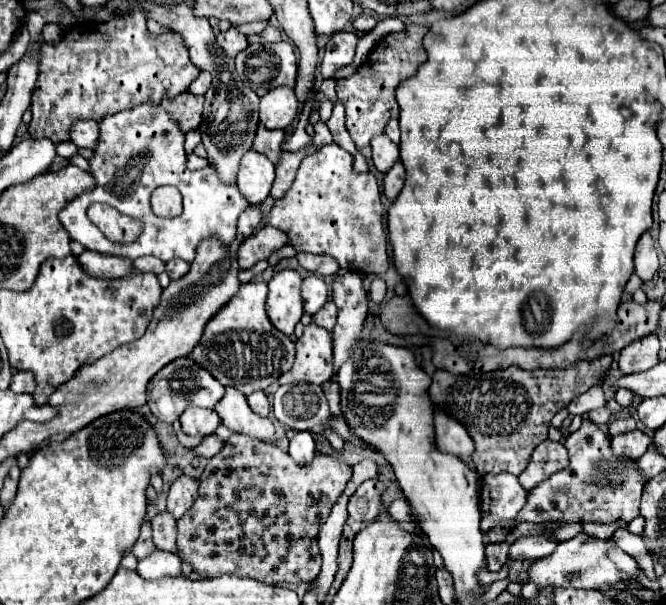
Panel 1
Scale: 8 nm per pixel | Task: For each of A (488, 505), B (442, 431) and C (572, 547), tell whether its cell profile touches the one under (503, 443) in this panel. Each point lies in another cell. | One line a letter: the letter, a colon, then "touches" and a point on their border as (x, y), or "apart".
A: touches (500, 472)
B: touches (464, 425)
C: apart

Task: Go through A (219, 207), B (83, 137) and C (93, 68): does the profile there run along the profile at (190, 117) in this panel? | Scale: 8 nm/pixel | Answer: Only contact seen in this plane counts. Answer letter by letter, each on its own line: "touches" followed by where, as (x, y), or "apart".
A: touches (172, 118)
B: apart
C: touches (173, 97)

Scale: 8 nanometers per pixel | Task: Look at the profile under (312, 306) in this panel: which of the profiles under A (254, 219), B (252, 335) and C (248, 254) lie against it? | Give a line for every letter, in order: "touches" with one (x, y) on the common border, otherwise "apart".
A: apart
B: apart
C: apart

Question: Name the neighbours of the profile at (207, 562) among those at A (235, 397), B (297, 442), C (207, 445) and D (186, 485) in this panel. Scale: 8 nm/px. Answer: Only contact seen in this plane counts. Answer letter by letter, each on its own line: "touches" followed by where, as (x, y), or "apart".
A: touches (254, 437)
B: touches (298, 462)
C: touches (218, 452)
D: touches (193, 501)

